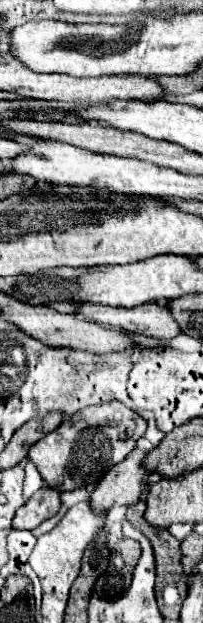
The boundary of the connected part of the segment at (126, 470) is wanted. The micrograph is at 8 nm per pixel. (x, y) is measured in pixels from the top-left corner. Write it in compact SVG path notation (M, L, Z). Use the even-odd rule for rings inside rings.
M132 451L122 463L114 465L106 477L96 485L90 493L90 507L98 515L106 515L106 511L116 505L136 505L142 495L142 483L150 475L142 467L144 453Z

